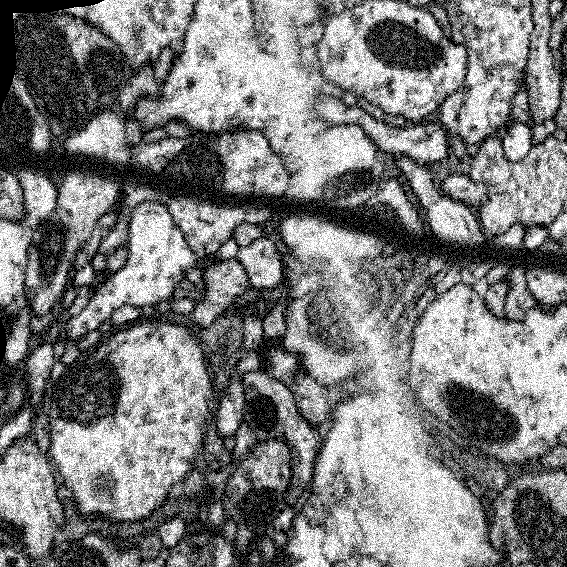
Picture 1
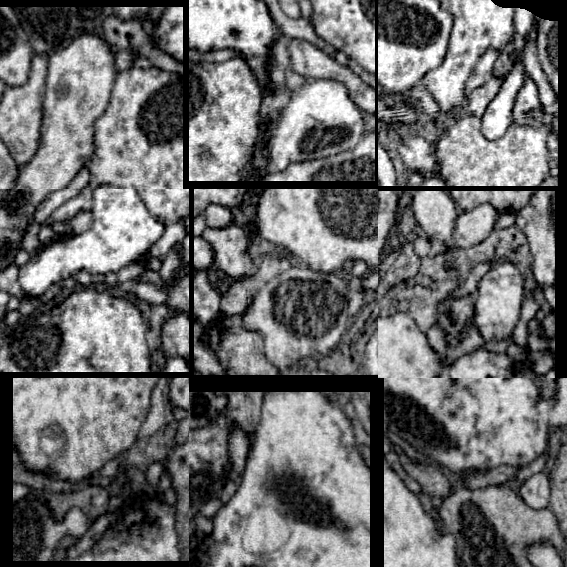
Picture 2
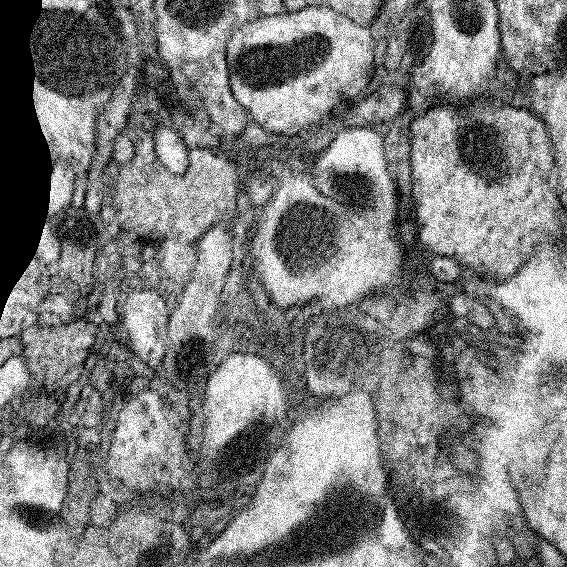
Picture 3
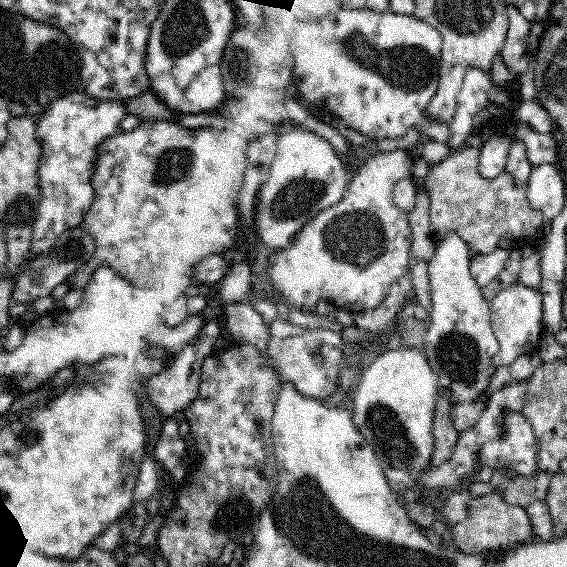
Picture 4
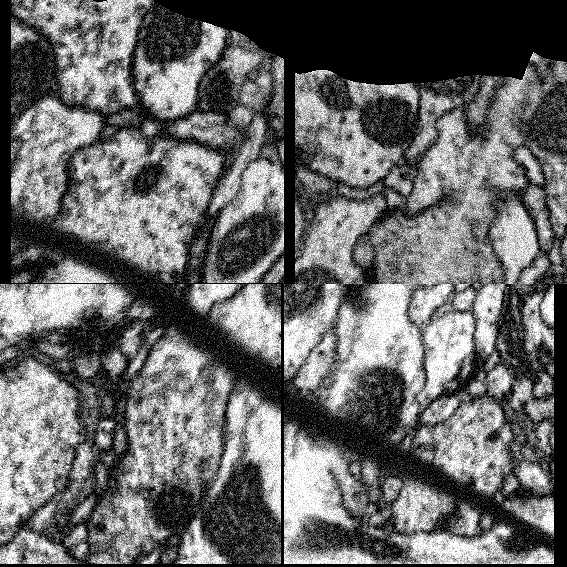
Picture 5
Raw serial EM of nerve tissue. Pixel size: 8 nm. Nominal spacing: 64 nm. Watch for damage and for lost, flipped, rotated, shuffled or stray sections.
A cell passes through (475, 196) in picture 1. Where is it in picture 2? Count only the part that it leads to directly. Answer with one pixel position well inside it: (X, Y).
(418, 155)

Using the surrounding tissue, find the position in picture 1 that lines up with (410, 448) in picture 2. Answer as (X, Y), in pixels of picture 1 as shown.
(460, 435)

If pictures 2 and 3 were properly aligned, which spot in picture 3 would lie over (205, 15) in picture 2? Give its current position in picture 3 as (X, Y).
(467, 66)

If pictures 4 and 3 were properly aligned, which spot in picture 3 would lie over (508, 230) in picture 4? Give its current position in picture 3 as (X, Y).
(155, 230)

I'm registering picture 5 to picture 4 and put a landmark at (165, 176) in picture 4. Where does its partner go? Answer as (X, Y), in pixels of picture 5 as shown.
(128, 196)

